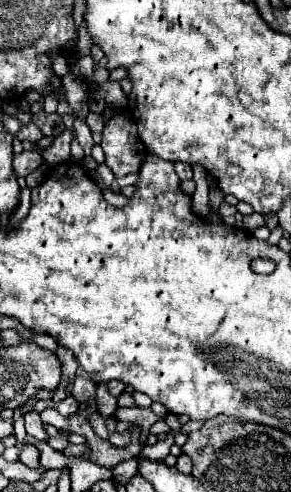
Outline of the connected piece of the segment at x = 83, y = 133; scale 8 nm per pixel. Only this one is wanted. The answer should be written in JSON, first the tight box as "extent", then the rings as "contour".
{"extent":[74,119,94,155],"contour":[[[76,119],[76,121],[74,121],[74,133],[76,133],[76,139],[78,139],[80,147],[84,149],[84,153],[90,155],[90,149],[92,149],[92,145],[94,145],[94,141],[92,141],[92,131],[90,131],[90,127],[86,125],[84,119]]]}

